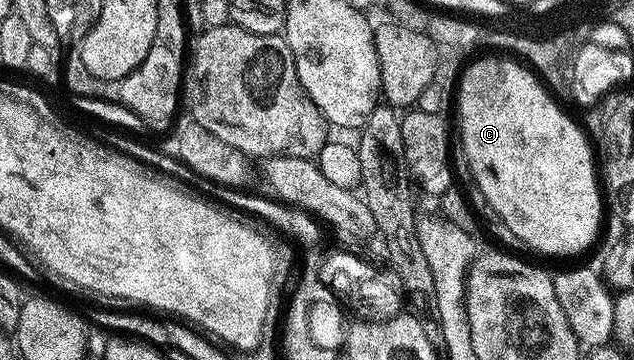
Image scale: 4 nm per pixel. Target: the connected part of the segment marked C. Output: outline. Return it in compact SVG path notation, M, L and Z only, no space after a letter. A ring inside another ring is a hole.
M491 56L488 60L475 60L463 72L459 84L457 80L457 112L459 108L459 136L463 139L465 163L471 167L471 178L477 182L481 194L489 202L492 213L503 219L503 224L523 244L528 244L535 252L543 256L575 256L583 252L599 236L599 223L605 216L605 200L601 195L601 180L597 175L597 160L591 153L591 144L587 136L559 109L560 101L545 87L543 80L530 67L524 66L518 59L498 60Z

